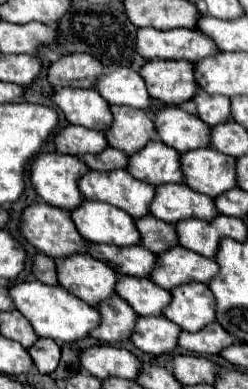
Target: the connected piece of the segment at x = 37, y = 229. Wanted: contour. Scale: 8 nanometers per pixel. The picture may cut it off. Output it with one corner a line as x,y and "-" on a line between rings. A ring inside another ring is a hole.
45,202
33,204
23,212
21,232
37,250
43,250
55,260
87,254
89,250
89,242
77,232
71,212

